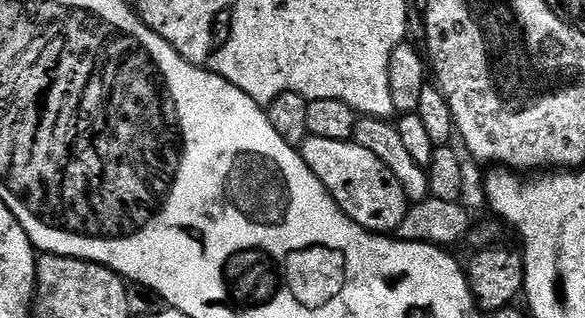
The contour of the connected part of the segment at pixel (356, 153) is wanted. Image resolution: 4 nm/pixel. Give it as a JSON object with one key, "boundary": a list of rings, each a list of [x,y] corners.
{"boundary":[[[307,136],[301,142],[300,152],[304,163],[308,163],[316,179],[329,191],[330,198],[362,229],[379,235],[390,235],[398,230],[408,208],[404,187],[368,147],[358,145],[353,139],[333,141]]]}

